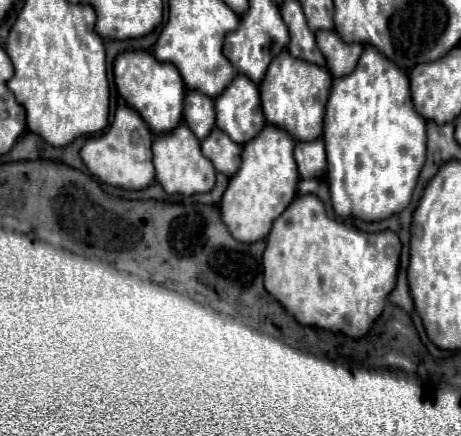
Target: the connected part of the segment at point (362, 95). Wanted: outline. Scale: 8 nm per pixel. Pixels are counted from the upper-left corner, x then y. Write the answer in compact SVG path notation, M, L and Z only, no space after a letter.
M367 45L355 71L349 73L347 77L339 77L333 79L333 87L331 87L331 95L327 101L327 111L325 111L325 131L323 131L323 139L325 139L325 149L327 149L327 179L329 179L329 187L331 187L331 201L333 201L333 209L339 217L359 217L363 221L381 221L387 219L399 211L403 211L413 195L417 177L421 173L421 167L425 163L425 119L415 111L413 101L411 101L411 93L409 93L409 79L407 73L401 71L393 61L387 61L387 57L383 57L383 53L379 53L375 47Z

